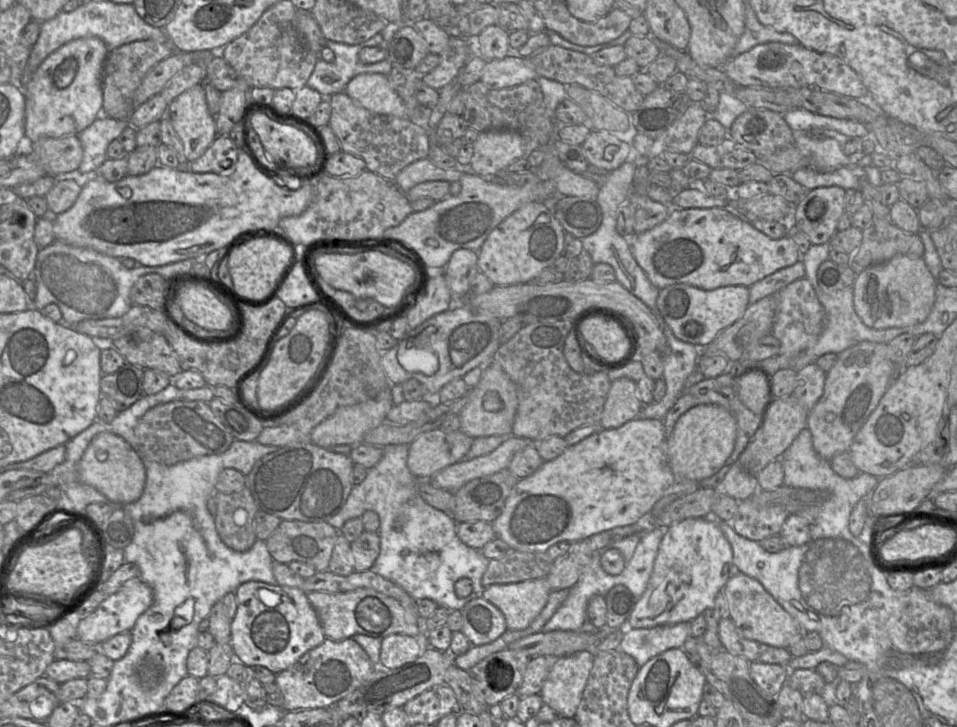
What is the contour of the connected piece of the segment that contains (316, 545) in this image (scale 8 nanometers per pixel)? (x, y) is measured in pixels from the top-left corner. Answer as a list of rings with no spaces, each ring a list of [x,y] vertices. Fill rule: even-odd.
[[[282,520],[276,530],[266,540],[267,549],[275,562],[289,564],[293,561],[312,566],[317,572],[328,569],[339,530],[326,522],[303,522]]]

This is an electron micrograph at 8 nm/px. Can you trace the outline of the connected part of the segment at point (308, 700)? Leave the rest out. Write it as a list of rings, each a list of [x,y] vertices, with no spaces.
[[[326,638],[322,644],[305,653],[291,667],[276,674],[275,683],[283,695],[283,711],[328,708],[357,689],[374,671],[367,653],[352,638],[334,641]]]

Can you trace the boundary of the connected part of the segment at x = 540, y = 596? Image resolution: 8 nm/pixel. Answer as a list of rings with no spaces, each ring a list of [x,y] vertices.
[[[545,578],[485,587],[482,597],[505,616],[509,630],[523,630],[543,610],[551,593]]]

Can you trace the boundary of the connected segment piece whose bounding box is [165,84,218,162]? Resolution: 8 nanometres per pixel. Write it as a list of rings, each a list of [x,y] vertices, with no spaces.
[[[198,84],[183,92],[169,103],[166,118],[168,118],[183,144],[184,156],[188,162],[200,158],[218,136],[215,117],[208,110],[204,87]]]

